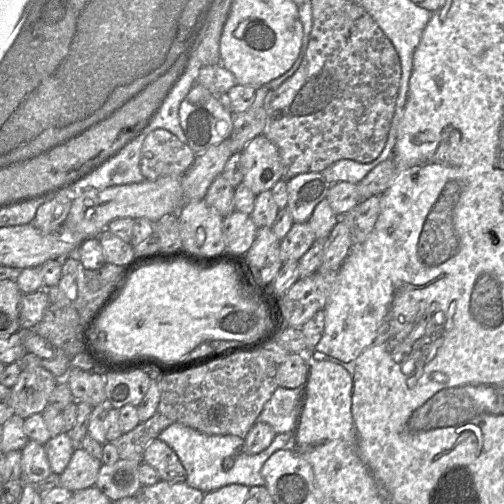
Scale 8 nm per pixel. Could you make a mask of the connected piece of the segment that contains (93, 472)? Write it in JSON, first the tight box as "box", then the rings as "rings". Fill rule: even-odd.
{"box":[60,446,101,492],"rings":[[[76,446],[70,462],[60,474],[60,484],[72,492],[95,486],[101,466],[100,459]]]}

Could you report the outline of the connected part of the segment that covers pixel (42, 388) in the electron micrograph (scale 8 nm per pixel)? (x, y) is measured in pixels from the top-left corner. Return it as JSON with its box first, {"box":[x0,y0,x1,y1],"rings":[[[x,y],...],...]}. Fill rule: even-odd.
{"box":[11,353,59,419],"rings":[[[26,353],[16,362],[22,372],[11,387],[11,403],[15,415],[25,419],[44,411],[59,380],[32,353]]]}

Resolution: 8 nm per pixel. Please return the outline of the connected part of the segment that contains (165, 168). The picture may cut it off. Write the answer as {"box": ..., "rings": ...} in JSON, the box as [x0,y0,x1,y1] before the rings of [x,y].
{"box":[140,129,196,180],"rings":[[[156,129],[145,138],[140,169],[145,180],[181,176],[194,162],[196,154],[168,130]]]}

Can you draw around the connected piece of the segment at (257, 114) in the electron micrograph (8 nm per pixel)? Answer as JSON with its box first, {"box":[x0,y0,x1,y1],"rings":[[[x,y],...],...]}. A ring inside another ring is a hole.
{"box":[229,88,269,154],"rings":[[[255,88],[254,100],[250,107],[242,113],[234,114],[233,130],[229,137],[232,154],[242,152],[248,142],[263,132],[266,123],[265,99],[269,89]]]}

